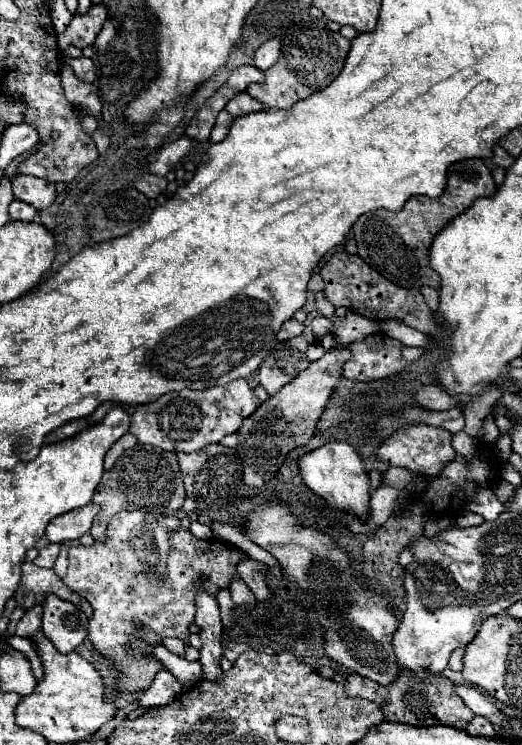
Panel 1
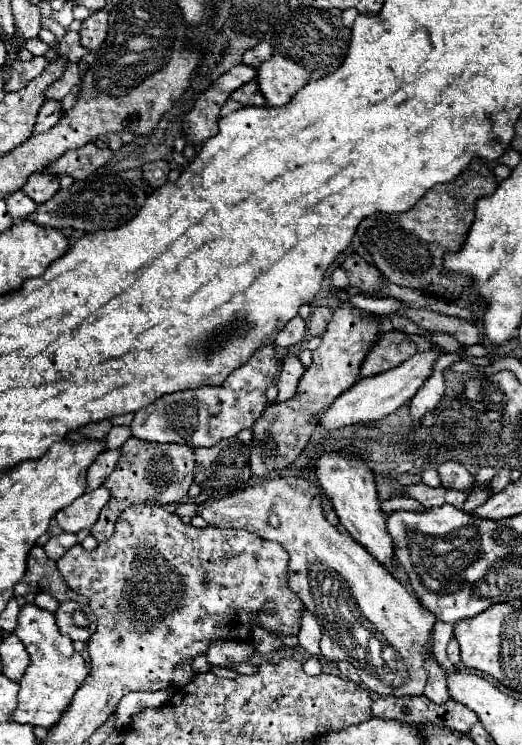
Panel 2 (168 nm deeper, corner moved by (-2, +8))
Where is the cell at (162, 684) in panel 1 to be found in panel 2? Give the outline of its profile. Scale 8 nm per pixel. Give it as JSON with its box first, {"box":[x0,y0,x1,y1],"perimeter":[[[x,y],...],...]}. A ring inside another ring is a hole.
{"box":[115,687,171,729],"perimeter":[[[171,687],[157,693],[127,693],[115,709],[115,729],[125,729],[131,723],[131,717],[147,707],[161,707],[171,699]]]}

